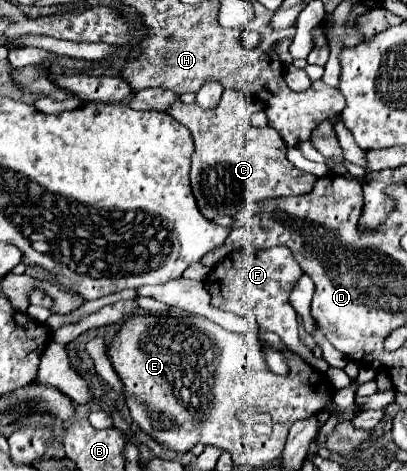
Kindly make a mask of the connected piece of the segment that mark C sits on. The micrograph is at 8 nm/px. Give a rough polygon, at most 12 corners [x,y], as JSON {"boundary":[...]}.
{"boundary":[[174,102],[192,132],[190,182],[208,220],[308,194],[258,104]]}

